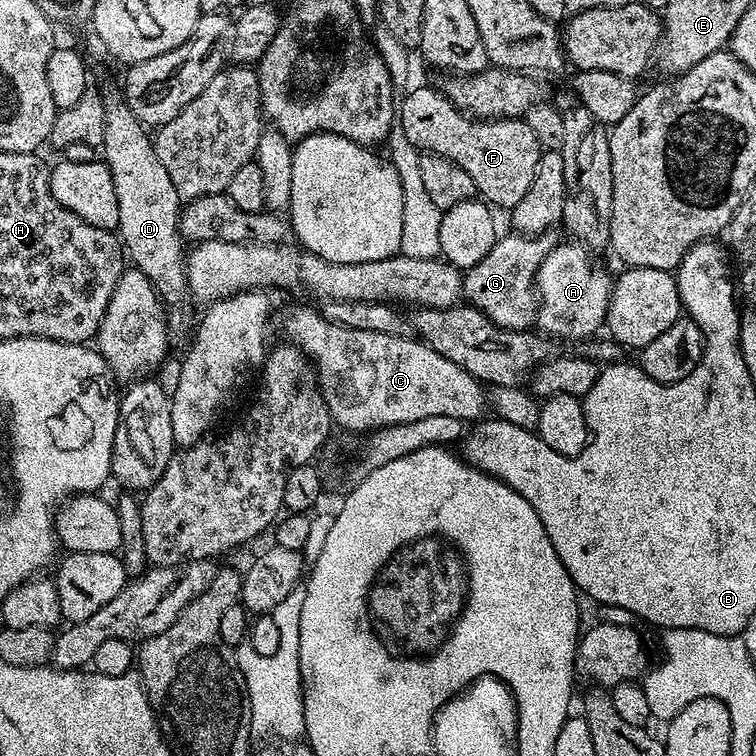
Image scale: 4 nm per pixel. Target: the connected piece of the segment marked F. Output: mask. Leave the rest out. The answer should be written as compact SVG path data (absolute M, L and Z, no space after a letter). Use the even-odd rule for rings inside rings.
M416 88L399 101L398 127L421 153L441 156L462 166L474 178L477 193L497 209L518 206L526 190L530 190L530 182L534 182L542 149L527 119L477 120L459 112L443 91Z

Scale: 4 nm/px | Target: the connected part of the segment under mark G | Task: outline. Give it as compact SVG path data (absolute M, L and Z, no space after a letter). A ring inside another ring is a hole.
M549 230L533 237L519 234L501 235L494 242L490 254L486 254L482 262L463 273L463 299L500 328L511 332L531 329L536 323L538 307L536 275L542 262L558 243L558 237L554 233L555 231Z

